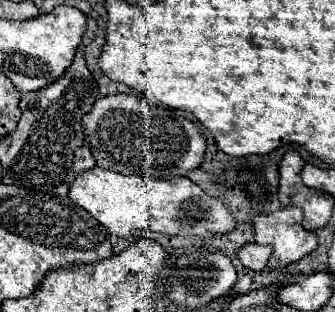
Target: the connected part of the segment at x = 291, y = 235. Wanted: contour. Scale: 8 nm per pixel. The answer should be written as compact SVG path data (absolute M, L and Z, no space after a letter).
M292 206L280 208L274 214L254 216L252 228L254 228L254 240L258 244L272 244L272 248L274 248L272 256L268 260L268 268L284 268L286 264L300 260L302 256L310 254L316 248L316 234L302 228L302 210L292 208Z

